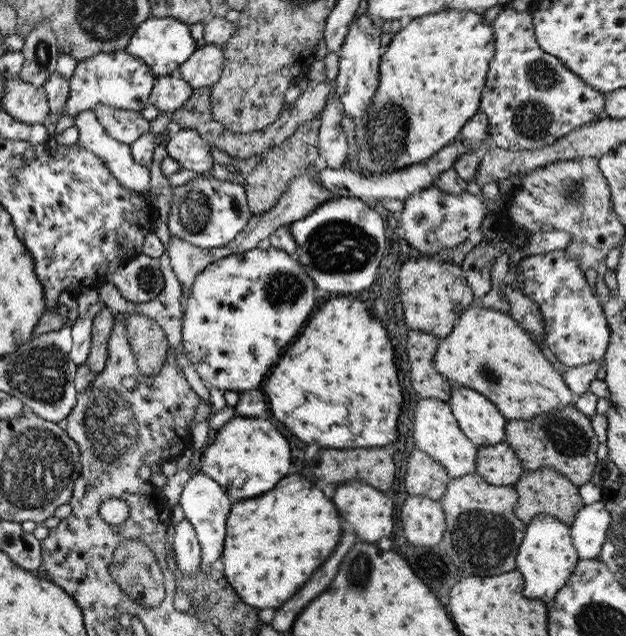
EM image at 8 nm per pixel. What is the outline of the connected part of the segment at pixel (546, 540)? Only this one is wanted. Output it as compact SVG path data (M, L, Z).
M536 514L531 517L524 525L524 535L515 556L517 572L523 574L525 598L541 598L543 602L551 604L557 590L573 574L578 560L565 523L546 514Z

